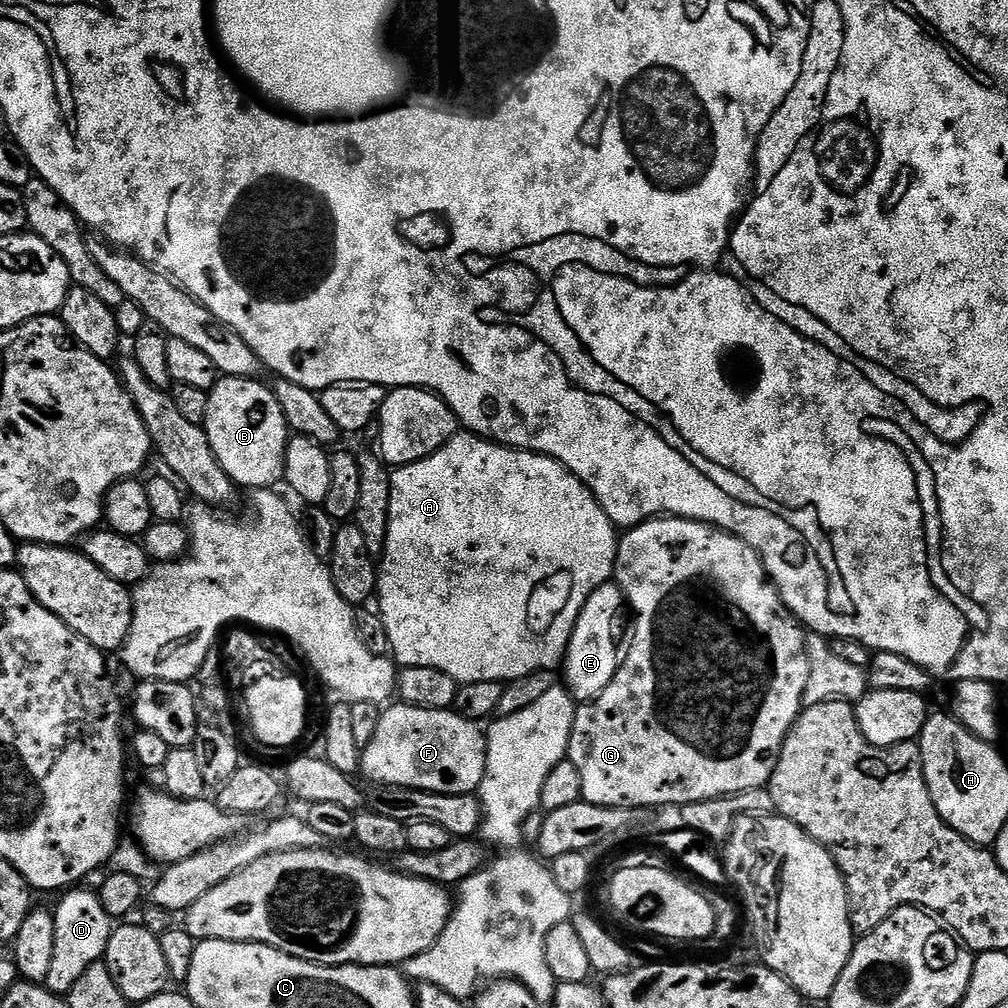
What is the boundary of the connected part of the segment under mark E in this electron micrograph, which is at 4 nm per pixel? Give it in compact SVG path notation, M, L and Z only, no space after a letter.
M608 581L594 590L582 606L578 621L575 622L562 661L562 682L575 703L594 700L610 684L619 668L620 656L614 653L614 646L610 640L610 620L618 608L619 591L620 588L613 581Z

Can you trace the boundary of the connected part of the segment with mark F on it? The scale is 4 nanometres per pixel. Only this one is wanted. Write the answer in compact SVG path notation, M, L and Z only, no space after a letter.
M393 703L381 711L378 730L362 749L363 775L368 775L372 784L390 788L417 788L438 794L475 793L484 781L488 753L488 741L480 728L479 723L462 718L455 710L426 710Z

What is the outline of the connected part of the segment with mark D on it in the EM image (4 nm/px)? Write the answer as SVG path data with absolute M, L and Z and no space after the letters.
M84 886L73 887L60 898L54 907L54 958L43 987L64 998L71 992L74 982L78 982L78 978L90 970L90 966L103 961L114 927L114 918L106 914L99 895L95 891L87 892Z

